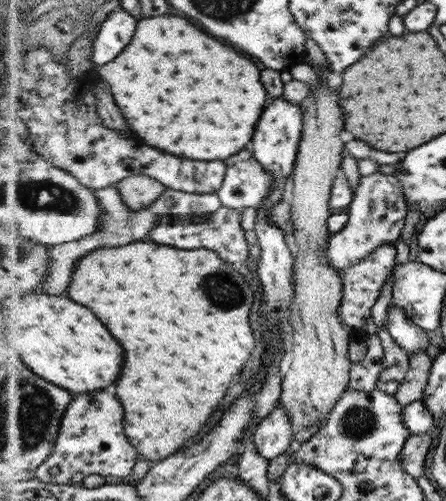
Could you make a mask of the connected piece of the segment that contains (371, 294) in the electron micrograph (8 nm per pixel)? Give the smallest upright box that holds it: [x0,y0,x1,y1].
[339,242,396,343]

